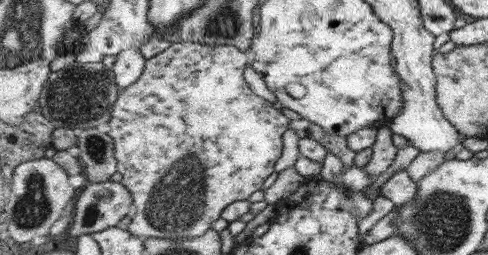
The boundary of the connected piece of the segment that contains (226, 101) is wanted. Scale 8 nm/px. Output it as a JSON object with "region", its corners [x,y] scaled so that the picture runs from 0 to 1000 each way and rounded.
{"region":[[[363,165],[299,243],[287,310],[248,353],[221,518],[236,553],[248,714],[270,753],[277,824],[262,902],[293,937],[410,929],[459,820],[537,741],[578,608],[578,529],[596,471],[557,400],[516,365],[500,310],[510,216],[482,176]]]}

